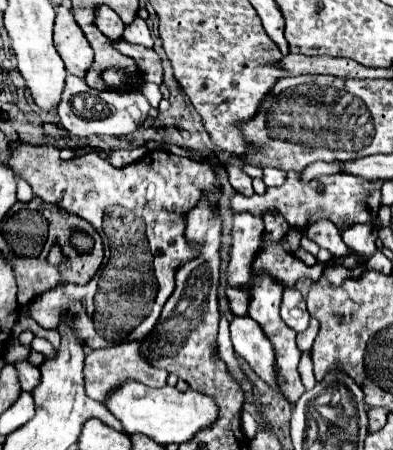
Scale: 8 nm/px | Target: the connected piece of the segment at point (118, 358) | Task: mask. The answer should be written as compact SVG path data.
M143 340L121 342L119 346L93 350L91 354L87 354L87 358L85 358L85 382L87 382L85 390L87 390L87 396L91 396L97 402L103 402L103 396L107 392L111 392L113 386L117 386L119 382L125 382L127 378L131 378L131 380L135 378L137 382L143 382L151 388L165 386L165 382L169 378L169 372L167 370L157 370L155 366L151 366L147 362L147 358L141 354L141 342Z

